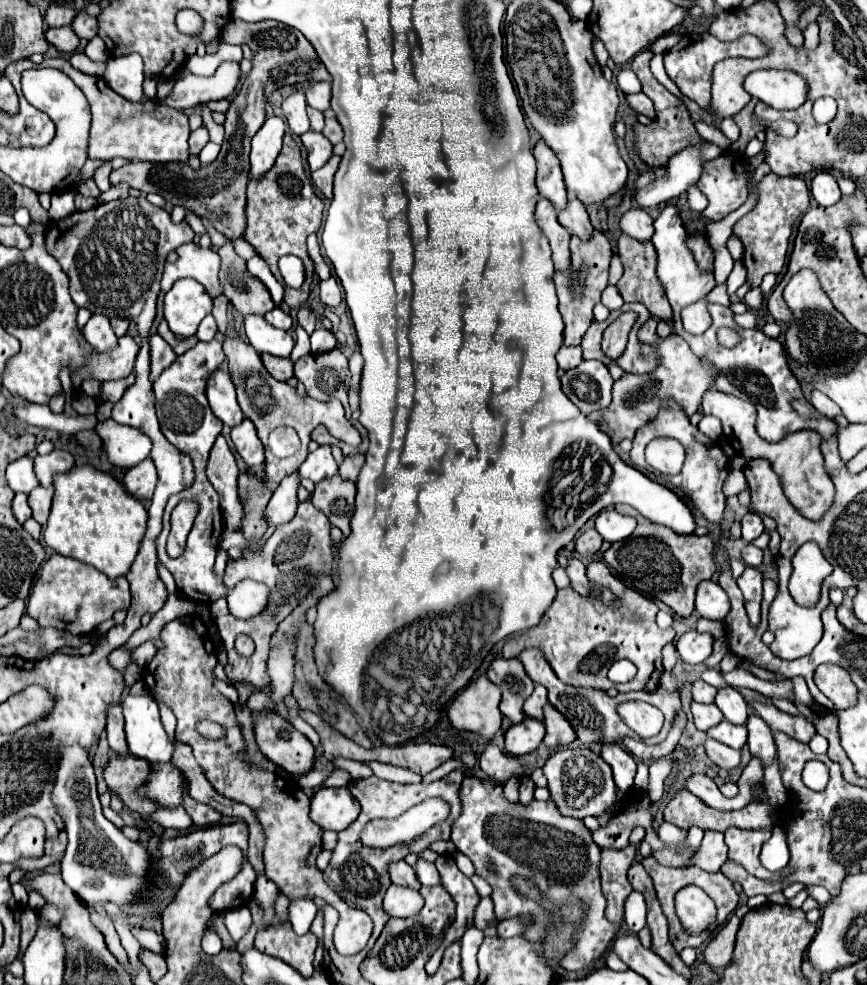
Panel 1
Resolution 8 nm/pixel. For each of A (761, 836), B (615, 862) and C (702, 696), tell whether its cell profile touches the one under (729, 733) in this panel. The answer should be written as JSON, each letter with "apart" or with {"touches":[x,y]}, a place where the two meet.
{"A":"apart","B":"apart","C":"apart"}

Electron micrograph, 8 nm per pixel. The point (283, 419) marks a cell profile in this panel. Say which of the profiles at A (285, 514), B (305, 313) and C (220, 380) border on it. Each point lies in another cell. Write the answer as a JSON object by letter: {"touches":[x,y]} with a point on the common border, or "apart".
{"A":{"touches":[284,477]},"B":"apart","C":{"touches":[236,394]}}

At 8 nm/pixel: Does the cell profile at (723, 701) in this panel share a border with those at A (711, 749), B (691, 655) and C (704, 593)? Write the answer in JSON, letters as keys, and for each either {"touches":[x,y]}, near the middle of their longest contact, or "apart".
{"A":"apart","B":"apart","C":"apart"}

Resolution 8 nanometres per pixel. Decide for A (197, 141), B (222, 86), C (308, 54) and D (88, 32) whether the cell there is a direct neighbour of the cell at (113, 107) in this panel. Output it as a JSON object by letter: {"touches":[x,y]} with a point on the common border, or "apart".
{"A":{"touches":[188,144]},"B":{"touches":[170,107]},"C":{"touches":[158,162]},"D":"apart"}

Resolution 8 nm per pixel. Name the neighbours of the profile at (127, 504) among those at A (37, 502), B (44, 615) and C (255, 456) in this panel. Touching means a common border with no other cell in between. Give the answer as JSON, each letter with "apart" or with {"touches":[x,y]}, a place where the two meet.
{"A":{"touches":[50,505]},"B":{"touches":[89,565]},"C":"apart"}

